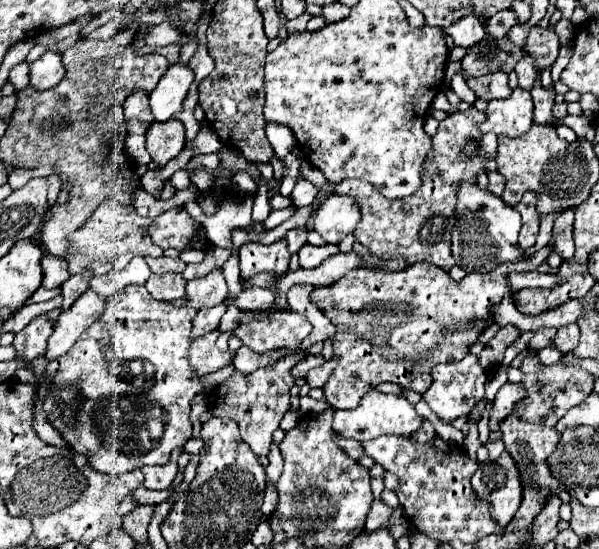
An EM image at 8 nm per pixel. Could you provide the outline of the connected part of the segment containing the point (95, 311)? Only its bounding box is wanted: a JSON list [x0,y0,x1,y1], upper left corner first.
[44,290,104,360]

